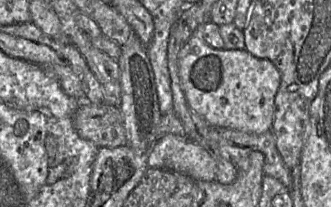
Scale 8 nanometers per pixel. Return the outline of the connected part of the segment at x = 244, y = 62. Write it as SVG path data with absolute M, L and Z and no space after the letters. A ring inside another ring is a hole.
M201 24L182 45L178 65L182 89L191 109L212 127L253 134L271 131L281 74L270 60L257 58L246 49L212 48L202 38Z

